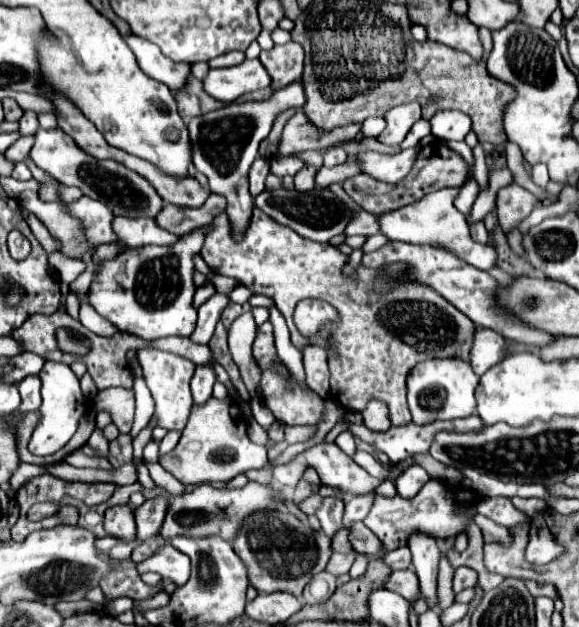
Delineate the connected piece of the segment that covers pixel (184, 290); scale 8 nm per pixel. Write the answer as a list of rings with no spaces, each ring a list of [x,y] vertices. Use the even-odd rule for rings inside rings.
[[[205,226],[171,246],[129,248],[121,254],[121,260],[101,260],[87,292],[89,304],[117,330],[141,336],[143,340],[191,336],[197,320],[197,310],[191,306],[195,294],[193,256],[201,250],[201,232],[205,232]]]

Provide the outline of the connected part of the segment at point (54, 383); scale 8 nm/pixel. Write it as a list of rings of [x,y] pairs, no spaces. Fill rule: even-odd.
[[[45,362],[41,370],[41,382],[43,382],[41,386],[43,404],[39,408],[41,420],[33,430],[33,438],[29,440],[29,452],[37,456],[49,456],[49,454],[55,454],[61,446],[65,446],[71,440],[71,436],[77,432],[79,420],[87,414],[89,400],[83,396],[79,388],[79,378],[65,364]]]

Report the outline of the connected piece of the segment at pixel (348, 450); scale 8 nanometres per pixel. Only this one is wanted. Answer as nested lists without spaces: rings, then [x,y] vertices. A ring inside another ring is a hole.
[[[343,432],[343,434],[339,434],[337,438],[335,438],[335,444],[345,452],[345,454],[353,454],[355,452],[355,442],[353,442],[353,434],[349,434],[349,432]]]

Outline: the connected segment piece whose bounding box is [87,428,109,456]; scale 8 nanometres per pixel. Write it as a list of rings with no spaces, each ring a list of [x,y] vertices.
[[[95,428],[89,442],[87,442],[91,448],[95,448],[101,456],[107,456],[107,446],[109,446],[109,440],[103,436],[103,430],[101,428]]]

